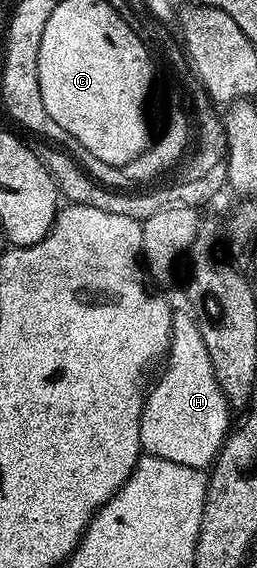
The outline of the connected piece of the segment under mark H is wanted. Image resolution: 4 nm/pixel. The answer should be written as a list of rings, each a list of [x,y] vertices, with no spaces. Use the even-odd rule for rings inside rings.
[[[183,313],[174,314],[171,348],[166,361],[167,370],[160,375],[152,391],[150,388],[143,404],[139,420],[142,452],[148,457],[169,459],[169,463],[210,470],[232,428],[233,409],[227,404],[227,396],[217,383],[198,324],[194,320],[191,322]]]

